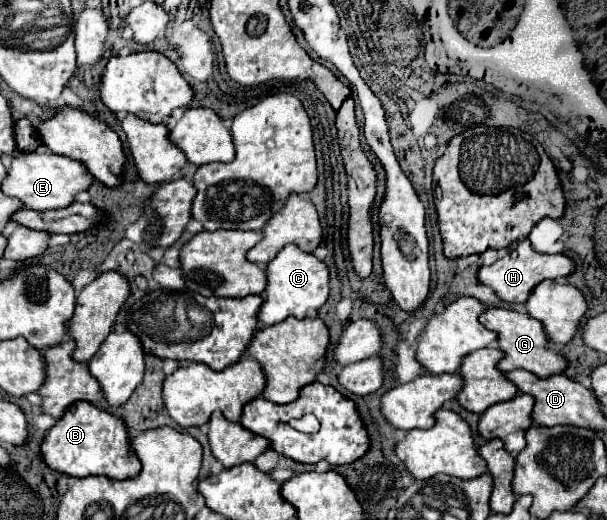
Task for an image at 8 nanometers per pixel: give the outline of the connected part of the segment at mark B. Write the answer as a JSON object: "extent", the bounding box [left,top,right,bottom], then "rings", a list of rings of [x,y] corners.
{"extent":[41,402,139,480],"rings":[[[73,402],[65,414],[57,420],[53,428],[47,430],[41,442],[41,460],[51,468],[67,476],[107,476],[113,480],[123,480],[139,470],[139,460],[129,448],[129,438],[125,426],[115,414],[95,408],[89,402]]]}

